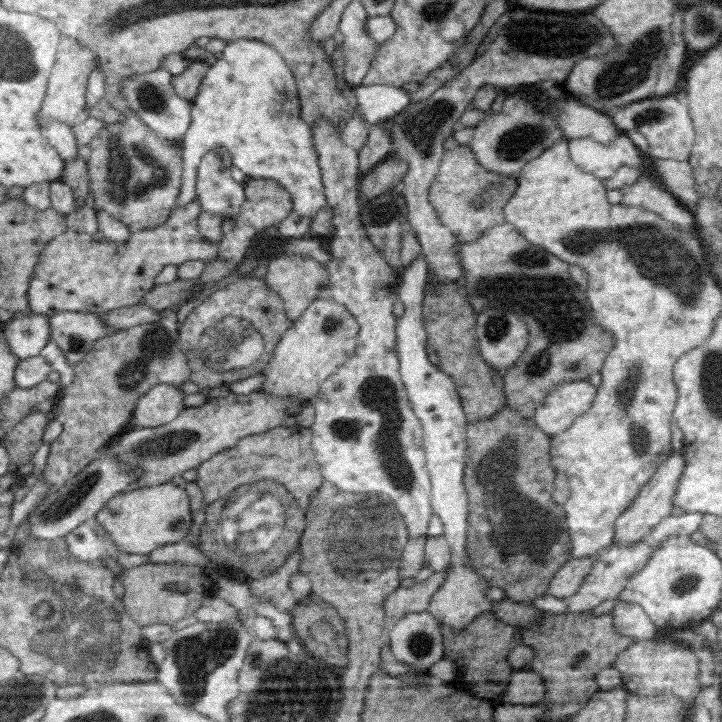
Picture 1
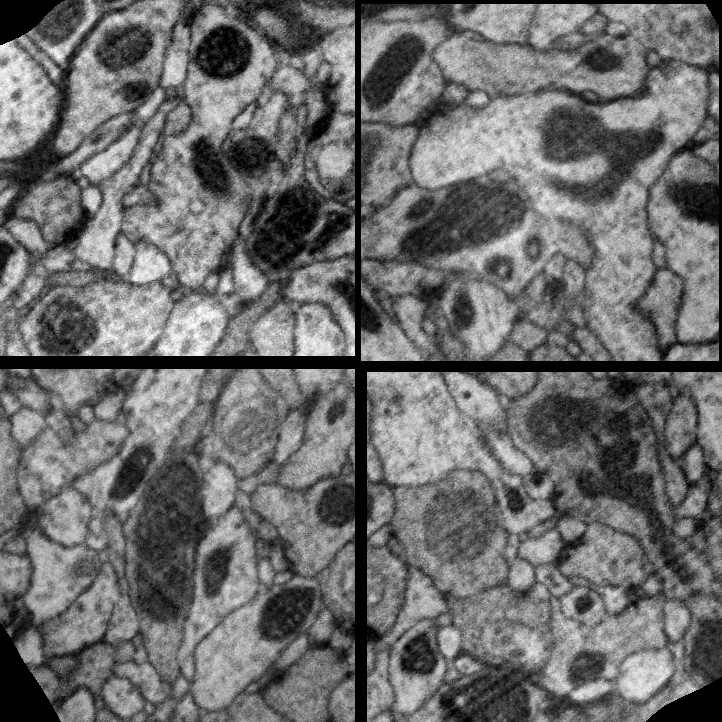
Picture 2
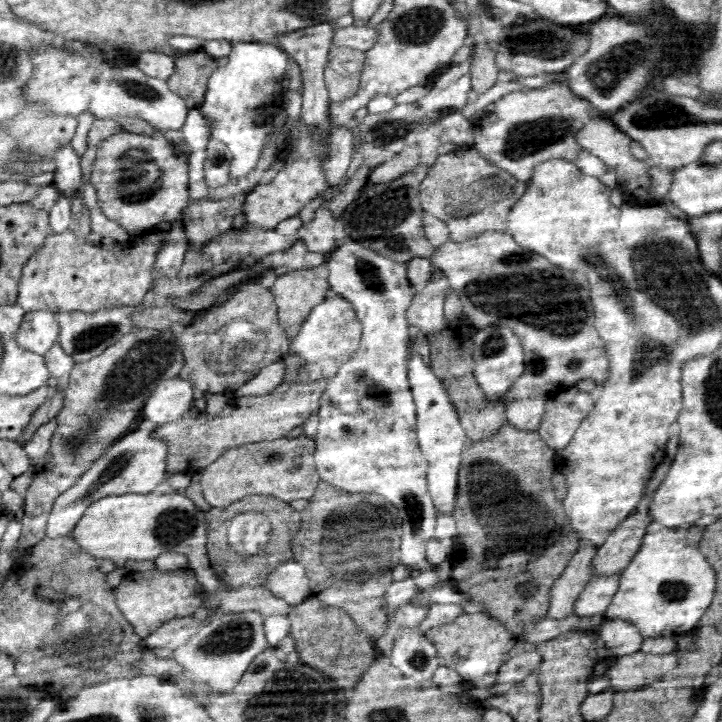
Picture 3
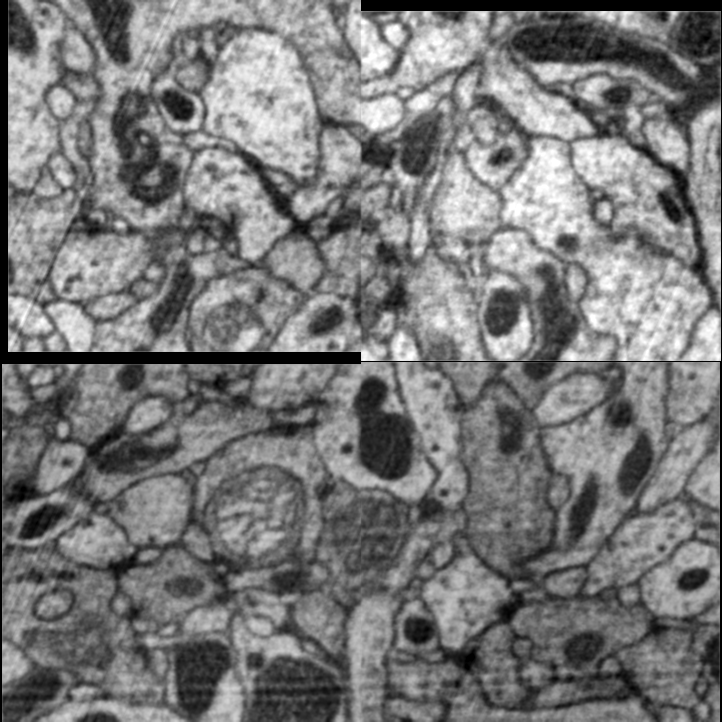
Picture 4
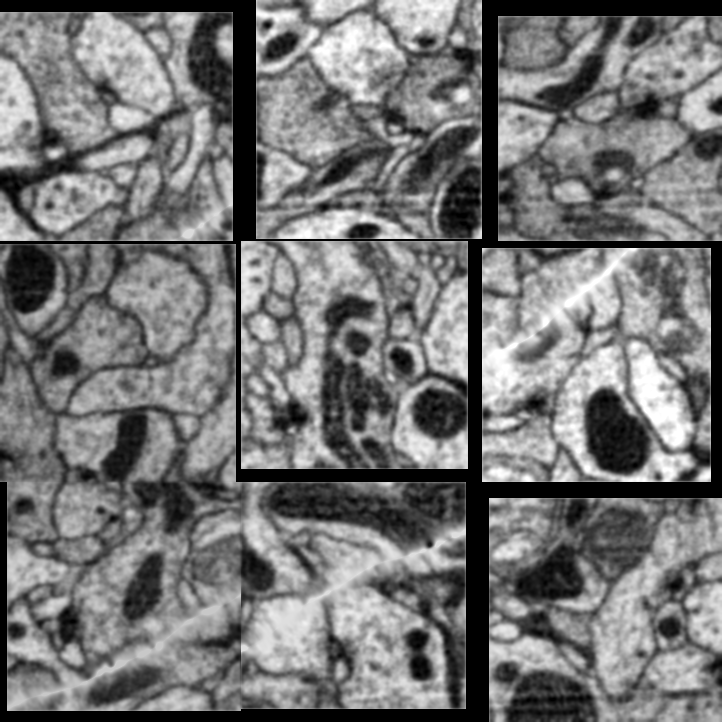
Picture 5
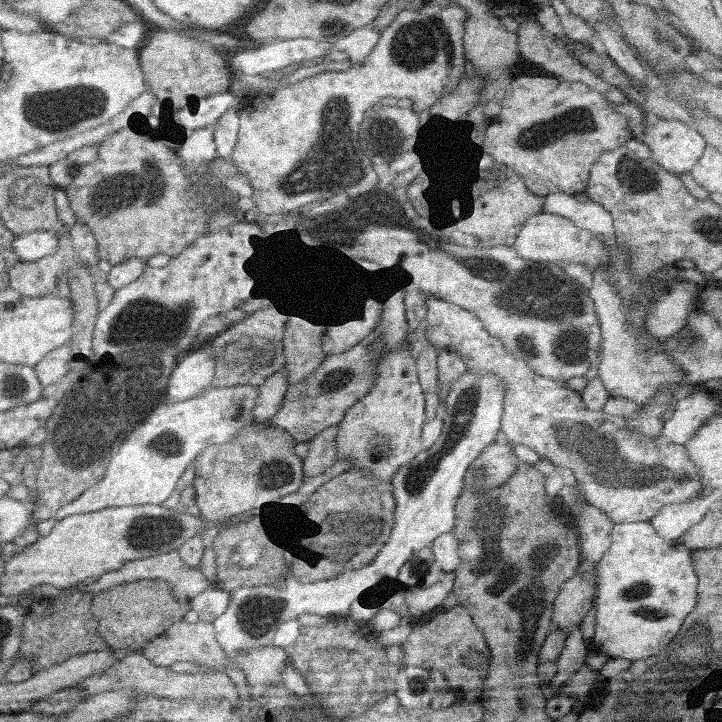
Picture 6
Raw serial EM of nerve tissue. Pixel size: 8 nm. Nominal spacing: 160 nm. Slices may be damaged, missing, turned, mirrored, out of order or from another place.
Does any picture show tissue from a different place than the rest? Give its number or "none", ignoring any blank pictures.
none

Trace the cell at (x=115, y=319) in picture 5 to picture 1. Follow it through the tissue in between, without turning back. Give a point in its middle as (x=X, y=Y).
(x=565, y=345)

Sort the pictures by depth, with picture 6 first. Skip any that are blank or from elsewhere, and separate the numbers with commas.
6, 2, 3, 1, 4, 5

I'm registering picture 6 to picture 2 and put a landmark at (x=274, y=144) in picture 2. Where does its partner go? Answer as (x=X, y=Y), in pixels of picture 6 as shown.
(x=408, y=139)

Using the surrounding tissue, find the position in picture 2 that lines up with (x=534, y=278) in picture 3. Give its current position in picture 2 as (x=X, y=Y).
(x=458, y=201)

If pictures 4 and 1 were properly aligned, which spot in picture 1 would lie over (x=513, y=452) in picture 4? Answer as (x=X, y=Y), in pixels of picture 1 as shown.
(x=515, y=452)

